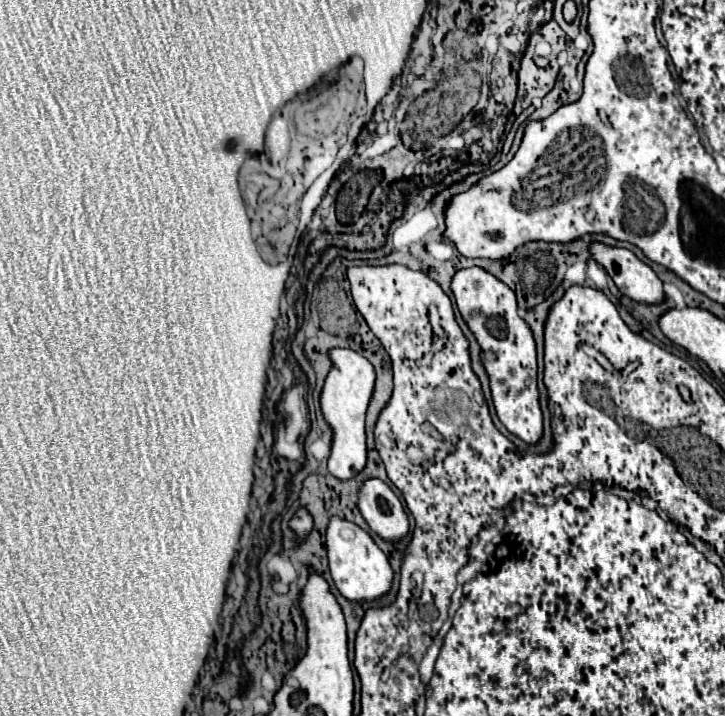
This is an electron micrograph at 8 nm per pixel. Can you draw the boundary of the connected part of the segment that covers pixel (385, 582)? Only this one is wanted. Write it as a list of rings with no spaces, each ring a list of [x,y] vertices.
[[[332,517],[326,531],[326,549],[328,549],[330,575],[344,599],[356,603],[356,601],[378,601],[380,597],[388,595],[394,575],[392,567],[386,555],[378,549],[378,545],[364,529],[340,517]]]

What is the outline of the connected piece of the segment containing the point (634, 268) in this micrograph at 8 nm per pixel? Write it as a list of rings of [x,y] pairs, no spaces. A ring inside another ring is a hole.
[[[602,243],[592,245],[594,259],[608,271],[616,287],[636,303],[656,305],[664,303],[666,293],[658,275],[640,261],[632,251],[622,247],[604,247]]]

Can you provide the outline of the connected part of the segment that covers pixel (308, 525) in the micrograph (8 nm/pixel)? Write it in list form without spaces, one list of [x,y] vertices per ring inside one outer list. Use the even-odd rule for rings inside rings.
[[[300,509],[300,511],[296,513],[296,517],[290,521],[290,527],[292,527],[300,537],[304,537],[304,535],[310,533],[310,529],[312,529],[312,517],[308,515],[306,509]]]

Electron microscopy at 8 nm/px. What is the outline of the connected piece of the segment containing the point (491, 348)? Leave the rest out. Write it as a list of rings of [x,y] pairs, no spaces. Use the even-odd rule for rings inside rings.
[[[480,267],[458,271],[452,281],[452,291],[464,321],[482,347],[482,363],[490,377],[498,419],[512,435],[526,441],[528,445],[540,443],[544,435],[544,419],[538,393],[536,341],[528,323],[518,315],[516,293]]]

